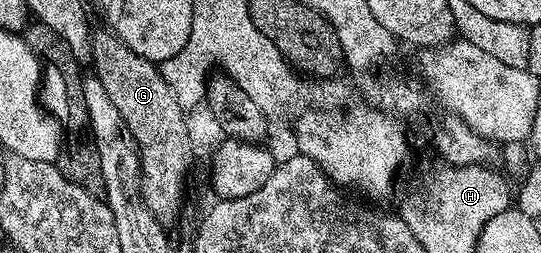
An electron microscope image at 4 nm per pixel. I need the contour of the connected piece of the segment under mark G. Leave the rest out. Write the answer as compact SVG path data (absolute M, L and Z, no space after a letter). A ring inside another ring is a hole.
M107 28L93 29L91 62L96 69L93 70L95 78L102 80L102 88L106 88L122 120L126 120L126 128L130 128L130 136L134 136L140 149L142 200L159 222L171 224L184 206L184 181L192 166L192 134L184 119L185 107L176 99L170 84L166 84L159 65L126 48Z

